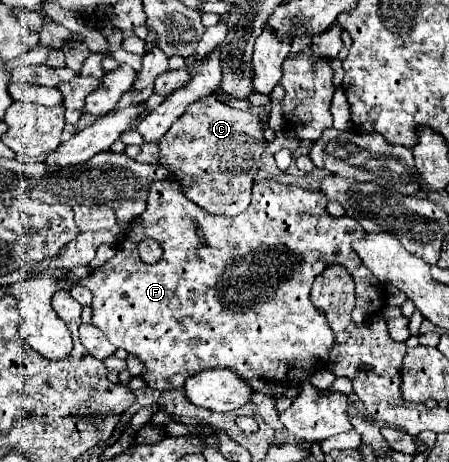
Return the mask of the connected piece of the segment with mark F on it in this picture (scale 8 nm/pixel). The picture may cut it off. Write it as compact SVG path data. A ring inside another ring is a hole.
M159 180L155 184L151 184L151 190L149 190L149 198L147 198L147 210L137 218L133 220L131 228L129 228L129 234L127 234L127 240L119 242L117 248L115 248L115 256L105 262L101 268L93 270L87 278L87 286L93 294L93 324L109 338L109 342L117 348L125 348L129 354L137 356L143 366L145 366L145 372L141 374L141 378L147 382L149 388L157 388L157 390L169 390L169 388L183 388L185 386L185 380L189 376L195 376L195 372L201 372L205 368L215 368L215 366L229 366L233 368L235 372L239 372L239 376L243 376L245 380L251 380L251 378L259 378L259 380L269 380L269 382L279 382L279 384L295 384L299 394L297 398L293 400L293 404L279 414L279 420L283 422L283 426L301 442L323 442L327 438L333 438L341 432L349 432L353 430L353 424L349 422L349 416L345 412L345 404L347 404L347 396L339 394L339 392L331 392L329 396L323 396L321 390L317 390L309 378L315 370L319 368L325 368L329 364L329 350L333 348L335 344L335 334L325 318L325 314L313 306L311 302L311 284L313 280L317 278L317 272L325 270L327 266L331 264L341 264L349 270L349 274L359 274L355 276L355 296L357 296L357 306L353 310L353 322L355 324L361 324L365 322L367 316L371 316L371 312L375 312L375 308L379 306L379 302L383 302L383 288L381 288L381 282L369 274L369 268L359 260L359 254L351 248L351 244L355 240L361 240L363 236L367 236L367 232L359 226L359 222L355 218L349 218L349 216L341 216L341 218L331 218L325 210L327 206L327 198L321 194L321 192L315 192L315 190L305 190L305 188L297 188L297 186L289 186L289 184L281 184L281 182L275 182L275 180L261 180L261 182L255 182L253 184L253 198L251 198L251 204L245 212L241 212L239 216L215 216L215 214L209 214L207 210L203 210L201 206L193 204L185 194L183 190L179 188L177 182L173 180ZM145 238L153 238L161 250L163 250L163 256L159 262L155 264L145 264L141 258L139 258L139 252L137 252L137 244Z

